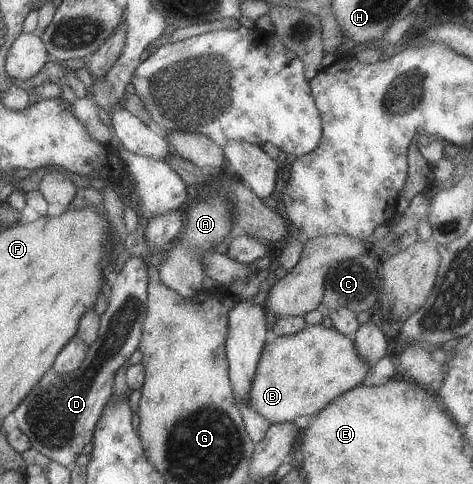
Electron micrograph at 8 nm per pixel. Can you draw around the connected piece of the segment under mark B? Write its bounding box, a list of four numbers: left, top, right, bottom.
[248,325,371,424]

